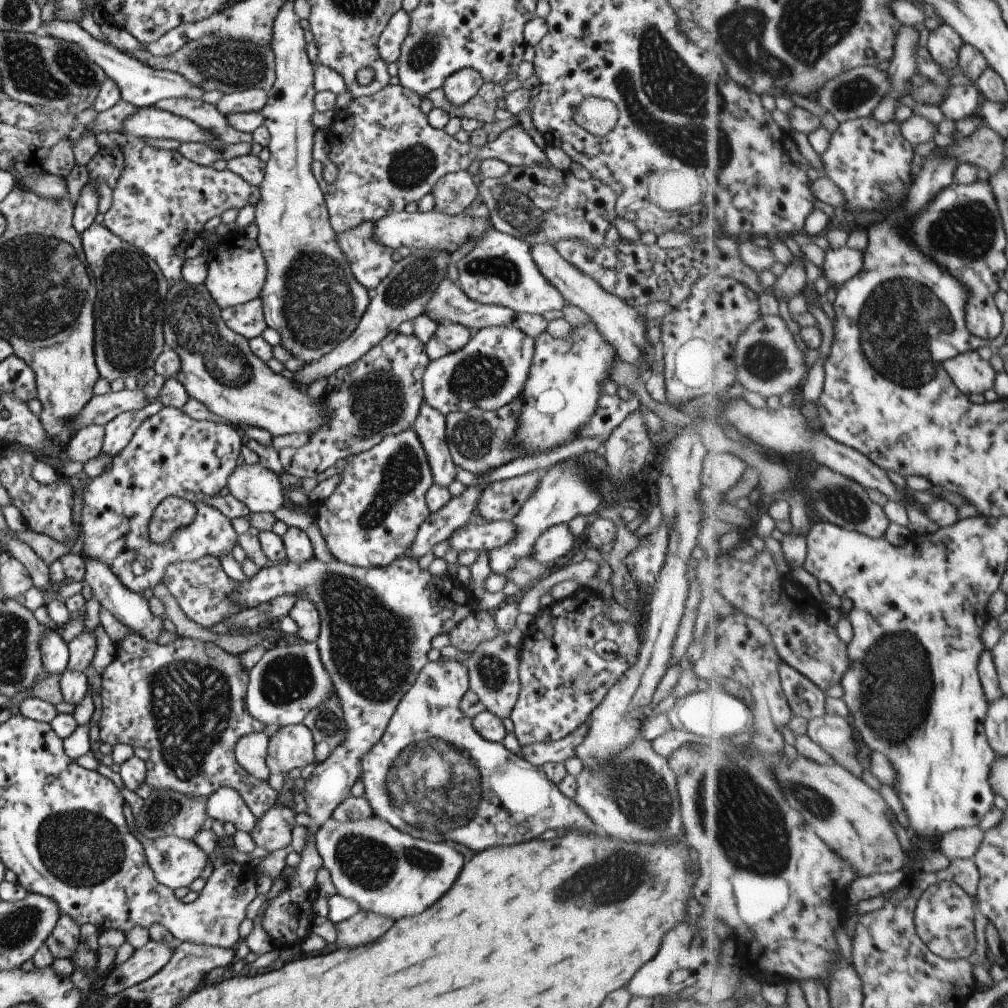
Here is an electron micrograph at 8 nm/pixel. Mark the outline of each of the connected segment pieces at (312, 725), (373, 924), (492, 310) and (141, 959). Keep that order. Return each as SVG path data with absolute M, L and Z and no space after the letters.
M338 698L324 700L302 723L313 734L317 763L325 761L332 749L342 746L342 742L346 740L346 720Z
M360 910L348 920L339 922L336 928L338 948L356 948L356 946L366 946L384 936L384 932L392 928L392 920L382 918L380 914L374 912Z
M446 274L438 288L434 290L432 298L428 300L422 315L440 323L458 323L469 329L476 330L484 327L514 325L517 312L502 306L478 304L472 302L460 290L455 277Z
M150 939L146 945L136 949L124 964L110 968L101 988L108 995L115 995L132 988L152 978L170 962L173 954L174 949L166 946L164 942Z

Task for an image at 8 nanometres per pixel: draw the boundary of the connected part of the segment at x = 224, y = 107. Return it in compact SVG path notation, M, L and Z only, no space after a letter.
M249 88L222 96L215 107L223 115L228 116L228 114L261 112L266 102L268 102L266 90Z

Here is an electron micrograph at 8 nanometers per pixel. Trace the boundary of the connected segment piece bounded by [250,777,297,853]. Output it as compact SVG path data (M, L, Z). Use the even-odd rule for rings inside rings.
M284 777L284 784L277 794L274 806L264 816L257 818L258 822L250 834L256 846L265 848L270 853L278 849L285 849L292 842L292 829L296 826L297 814L294 807L283 805L280 796L285 792L296 796L293 791L294 787L295 780Z

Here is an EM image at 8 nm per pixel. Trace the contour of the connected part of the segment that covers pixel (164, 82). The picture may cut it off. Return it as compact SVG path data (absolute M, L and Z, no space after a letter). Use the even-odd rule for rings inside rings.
M54 19L52 22L42 22L41 33L44 33L56 40L64 42L74 42L84 50L84 54L104 70L106 76L113 80L120 90L121 99L136 107L152 106L162 99L201 99L204 90L198 86L192 86L184 76L169 70L154 69L142 61L128 56L126 53L114 48L108 43L97 40L92 37L86 30L82 29L77 22L64 22L63 20Z

